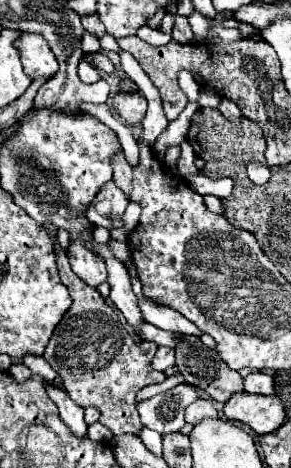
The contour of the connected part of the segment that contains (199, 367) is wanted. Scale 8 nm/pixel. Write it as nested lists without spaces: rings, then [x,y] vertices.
[[[182,336],[178,344],[176,368],[186,378],[186,384],[208,392],[218,402],[230,400],[232,394],[244,392],[240,372],[234,372],[226,362],[210,348],[206,348],[196,336]]]

